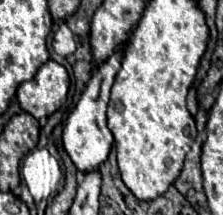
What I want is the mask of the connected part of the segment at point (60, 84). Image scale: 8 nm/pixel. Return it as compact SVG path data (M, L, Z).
M48 60L38 68L32 80L22 82L16 90L16 100L34 118L44 118L54 114L64 102L68 94L70 78L62 64Z

